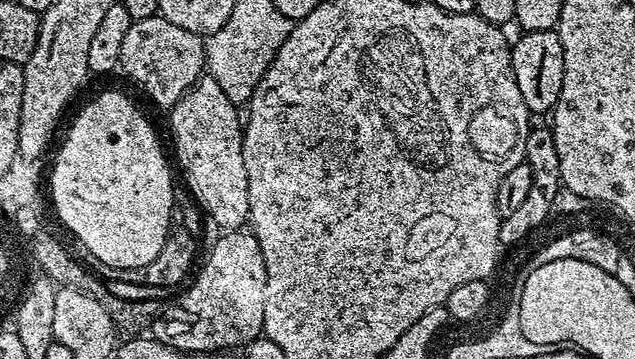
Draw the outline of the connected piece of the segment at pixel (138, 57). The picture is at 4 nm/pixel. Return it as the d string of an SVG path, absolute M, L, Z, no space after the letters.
M160 16L133 21L123 40L119 66L122 71L125 69L131 81L141 85L142 92L155 105L171 108L202 73L205 66L205 43L202 35L187 32L187 28L179 28L179 24L171 24L171 20Z

